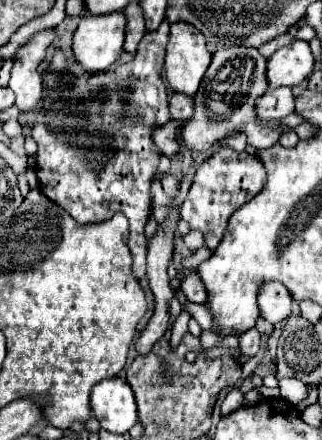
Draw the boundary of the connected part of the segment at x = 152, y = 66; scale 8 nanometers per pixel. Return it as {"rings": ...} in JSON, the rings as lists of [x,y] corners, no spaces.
{"rings":[[[165,19],[159,29],[153,33],[145,33],[139,43],[137,55],[131,63],[123,65],[123,73],[127,75],[109,75],[109,71],[101,71],[93,77],[79,77],[75,87],[69,91],[55,91],[51,97],[43,99],[37,121],[45,119],[47,127],[55,131],[55,135],[45,129],[45,125],[35,125],[31,137],[35,139],[37,151],[37,177],[41,191],[63,209],[69,211],[73,219],[79,223],[99,223],[111,219],[117,211],[121,211],[129,219],[129,249],[133,255],[133,275],[137,279],[145,277],[145,255],[147,255],[147,239],[145,239],[145,223],[151,215],[151,195],[149,185],[159,165],[159,149],[153,145],[149,135],[117,135],[117,123],[131,121],[135,127],[153,129],[153,125],[161,125],[171,121],[169,117],[169,95],[165,91],[161,69],[165,63],[165,45],[169,41],[169,21]]]}

